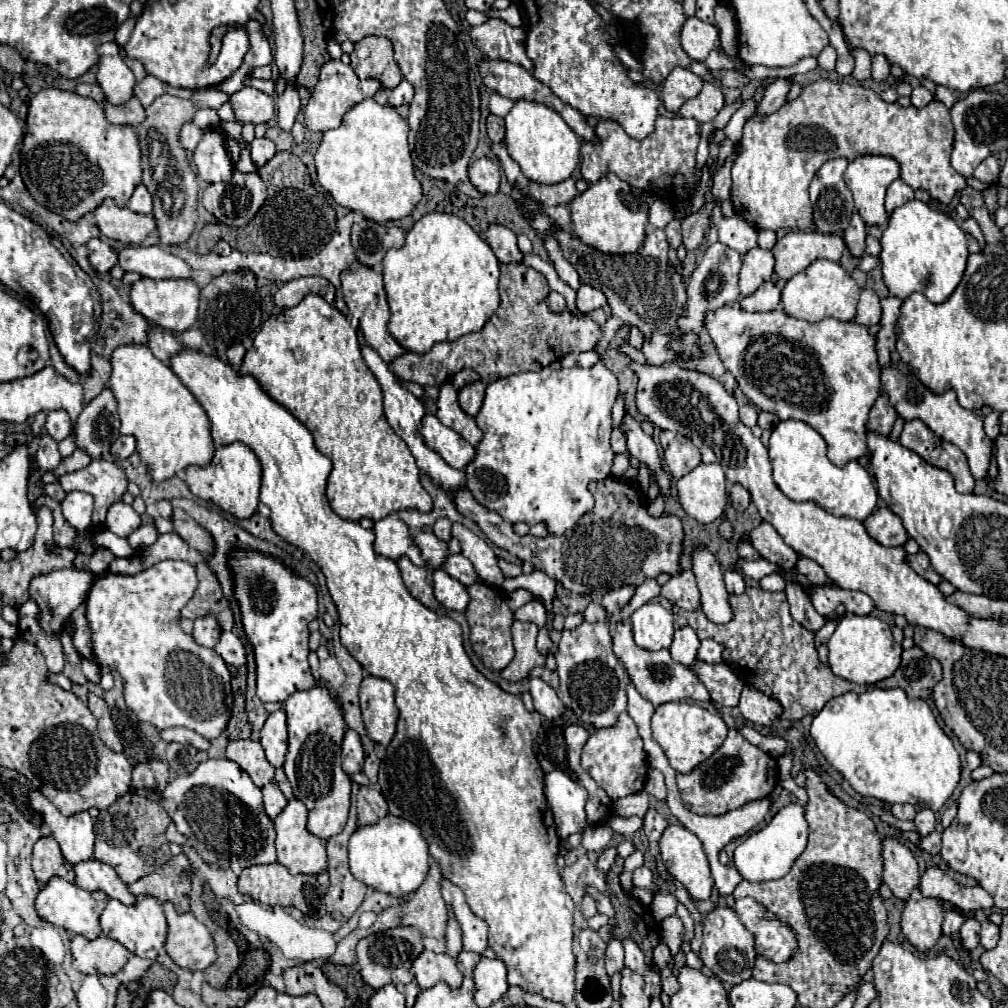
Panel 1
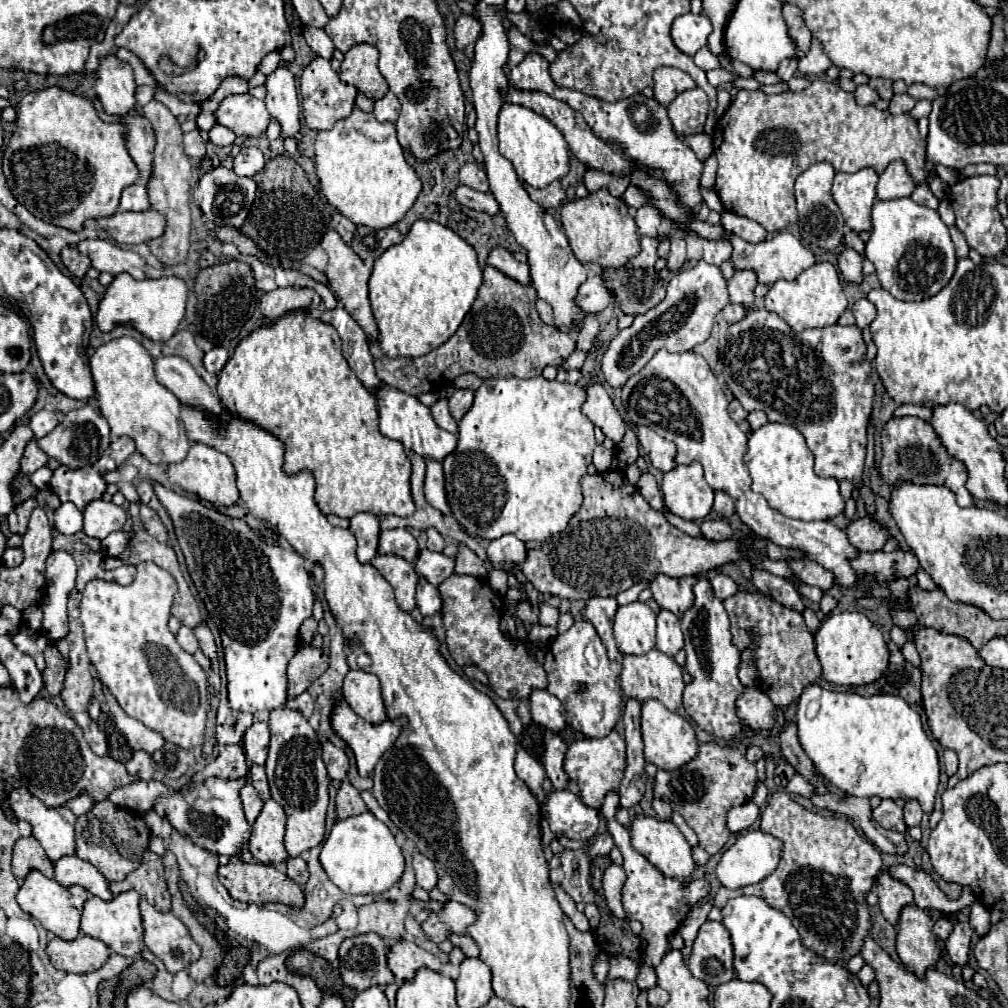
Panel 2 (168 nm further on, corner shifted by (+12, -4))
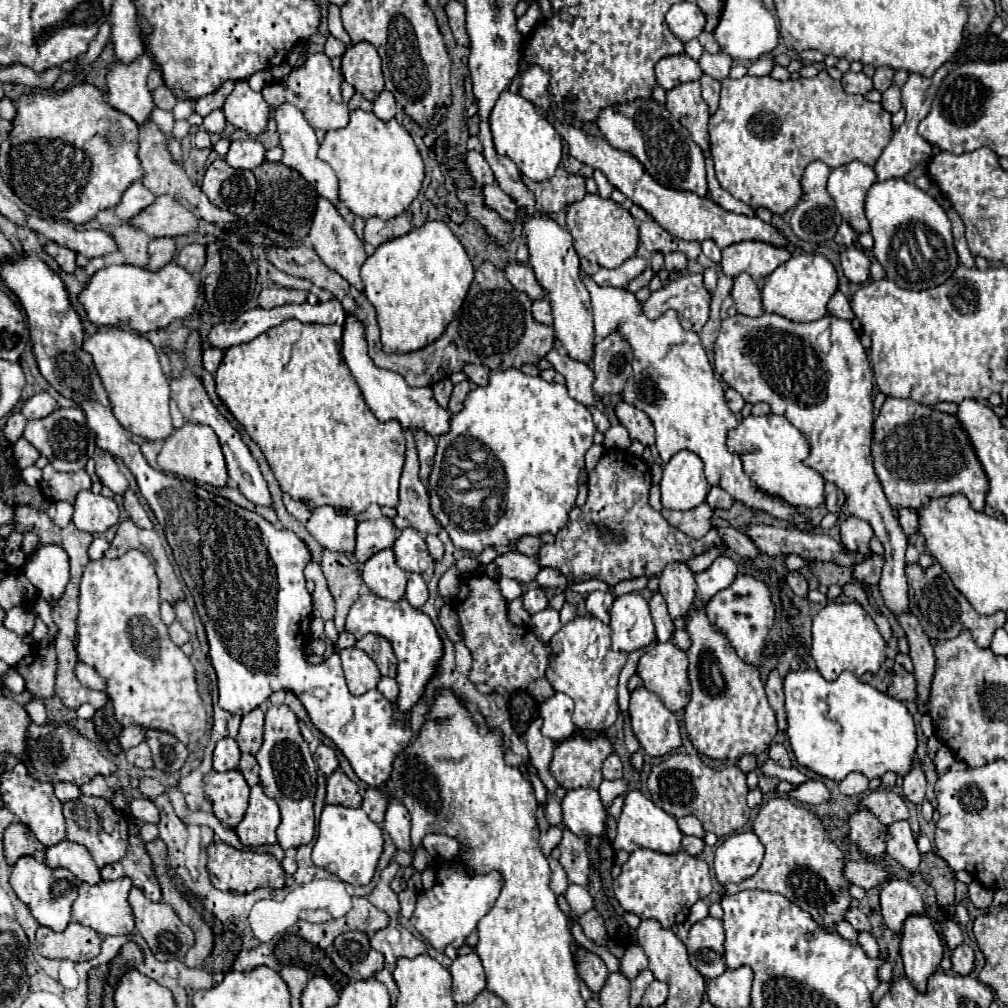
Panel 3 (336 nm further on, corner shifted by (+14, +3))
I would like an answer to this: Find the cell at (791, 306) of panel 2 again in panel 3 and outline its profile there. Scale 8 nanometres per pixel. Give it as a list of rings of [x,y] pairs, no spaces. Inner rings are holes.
[[[798,253],[790,261],[780,265],[772,275],[766,277],[762,289],[762,307],[766,313],[776,313],[790,321],[816,321],[826,315],[826,305],[836,291],[838,291],[836,267],[824,255]]]

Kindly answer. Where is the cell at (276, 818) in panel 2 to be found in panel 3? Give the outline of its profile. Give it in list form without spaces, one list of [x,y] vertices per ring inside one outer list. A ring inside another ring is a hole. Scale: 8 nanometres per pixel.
[[[254,785],[248,811],[236,827],[236,833],[242,841],[242,845],[260,847],[260,845],[276,843],[276,827],[278,825],[280,825],[278,803],[264,793],[262,785]]]

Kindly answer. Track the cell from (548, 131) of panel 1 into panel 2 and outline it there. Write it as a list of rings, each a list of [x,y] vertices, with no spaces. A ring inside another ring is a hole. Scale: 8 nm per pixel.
[[[510,102],[502,104],[498,116],[498,140],[500,154],[514,164],[518,178],[532,188],[546,188],[550,182],[568,174],[570,156],[562,132],[550,120],[524,106]]]

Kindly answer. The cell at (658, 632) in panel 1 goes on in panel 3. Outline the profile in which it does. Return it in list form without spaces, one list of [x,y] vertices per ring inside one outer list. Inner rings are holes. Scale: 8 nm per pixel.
[[[640,593],[616,597],[610,609],[610,629],[614,651],[632,653],[650,645],[656,635],[648,601]]]

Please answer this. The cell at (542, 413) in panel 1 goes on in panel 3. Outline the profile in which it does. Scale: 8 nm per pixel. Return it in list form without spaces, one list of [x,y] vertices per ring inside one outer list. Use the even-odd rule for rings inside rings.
[[[506,369],[506,371],[492,371],[488,385],[486,387],[474,387],[460,413],[452,415],[450,419],[450,433],[442,435],[438,439],[438,449],[436,449],[436,457],[434,457],[434,469],[430,473],[430,481],[428,481],[428,493],[430,493],[430,505],[432,505],[432,513],[434,517],[438,517],[438,523],[442,523],[442,527],[448,531],[450,539],[454,541],[456,547],[460,549],[468,549],[468,551],[476,551],[482,553],[486,547],[494,545],[500,553],[508,553],[510,551],[510,541],[522,535],[542,535],[542,533],[556,533],[558,529],[562,529],[568,521],[568,513],[574,507],[576,495],[578,495],[578,473],[584,467],[584,455],[592,445],[592,437],[596,433],[596,425],[592,421],[592,413],[576,403],[570,395],[566,385],[560,383],[548,383],[542,377],[532,377],[522,373],[520,369]]]

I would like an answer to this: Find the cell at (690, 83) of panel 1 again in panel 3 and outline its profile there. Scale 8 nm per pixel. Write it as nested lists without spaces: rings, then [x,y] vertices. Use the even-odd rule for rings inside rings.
[[[686,53],[664,57],[656,63],[656,81],[666,91],[678,87],[680,83],[696,81],[700,77],[702,77],[702,71],[700,71],[698,63],[692,57],[688,57]]]

